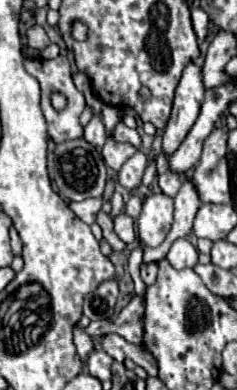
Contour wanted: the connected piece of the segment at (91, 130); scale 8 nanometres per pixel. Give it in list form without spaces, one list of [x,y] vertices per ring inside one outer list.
[[[94,114],[92,116],[92,120],[86,124],[86,128],[84,128],[84,138],[92,144],[92,146],[96,146],[96,148],[102,148],[104,146],[104,142],[106,142],[106,128],[104,128],[104,124],[102,124],[102,116],[100,114]]]

